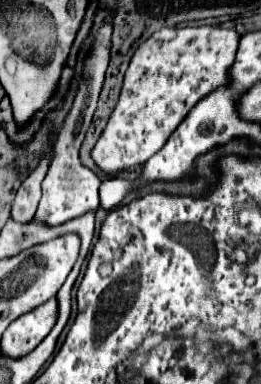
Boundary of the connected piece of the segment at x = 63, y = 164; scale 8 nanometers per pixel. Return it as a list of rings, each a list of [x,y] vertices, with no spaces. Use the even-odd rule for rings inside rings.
[[[108,18],[104,22],[104,26],[100,28],[100,38],[98,38],[96,46],[94,46],[94,50],[90,52],[90,58],[84,62],[84,76],[82,76],[82,80],[78,84],[74,106],[72,106],[72,110],[70,110],[70,114],[68,114],[68,118],[64,122],[64,128],[62,128],[62,132],[58,136],[56,146],[54,146],[54,158],[52,158],[48,174],[44,178],[42,200],[40,200],[40,206],[38,206],[38,212],[36,212],[36,220],[42,222],[44,226],[62,226],[68,220],[74,220],[74,218],[84,216],[88,212],[96,212],[98,206],[100,206],[100,200],[98,200],[100,180],[90,168],[86,168],[80,162],[78,150],[80,150],[84,134],[86,134],[86,130],[90,126],[92,114],[96,110],[98,94],[100,94],[100,88],[102,88],[102,82],[104,82],[104,72],[106,72],[106,66],[108,66],[110,34],[112,34],[112,18]]]

